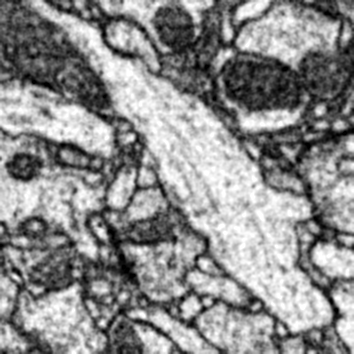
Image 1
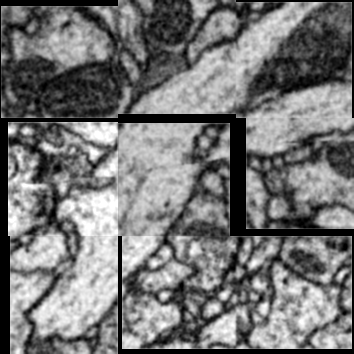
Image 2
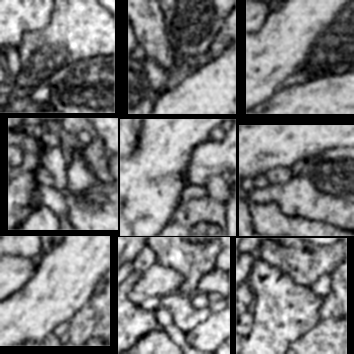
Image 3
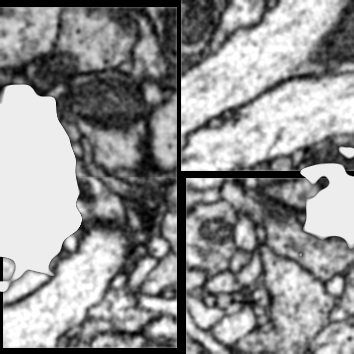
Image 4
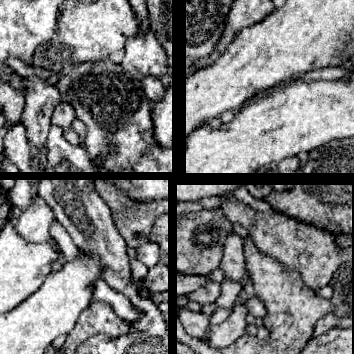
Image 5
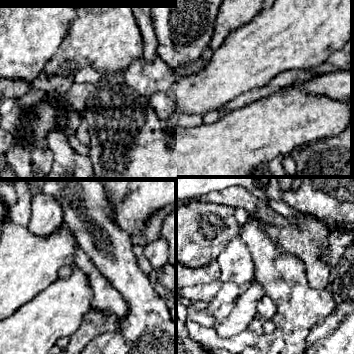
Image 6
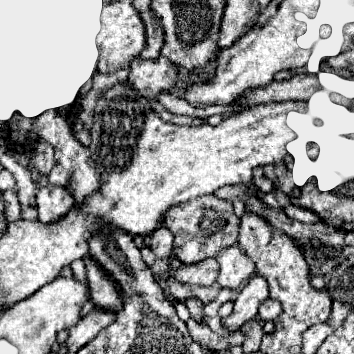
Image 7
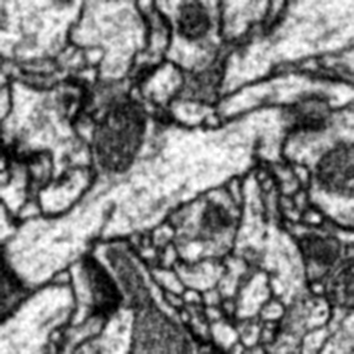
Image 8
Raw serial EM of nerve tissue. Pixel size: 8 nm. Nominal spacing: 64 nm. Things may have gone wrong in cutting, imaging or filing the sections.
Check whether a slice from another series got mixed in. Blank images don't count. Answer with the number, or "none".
none

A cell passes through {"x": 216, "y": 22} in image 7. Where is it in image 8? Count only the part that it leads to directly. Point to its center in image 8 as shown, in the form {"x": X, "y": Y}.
{"x": 190, "y": 2}

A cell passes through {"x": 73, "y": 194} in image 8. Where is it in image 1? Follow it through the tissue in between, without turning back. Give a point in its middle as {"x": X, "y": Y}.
{"x": 335, "y": 261}

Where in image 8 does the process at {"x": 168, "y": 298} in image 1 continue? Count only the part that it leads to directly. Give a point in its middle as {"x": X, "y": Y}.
{"x": 206, "y": 228}

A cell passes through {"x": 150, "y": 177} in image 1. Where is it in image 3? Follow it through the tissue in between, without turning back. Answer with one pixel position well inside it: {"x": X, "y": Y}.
{"x": 218, "y": 189}

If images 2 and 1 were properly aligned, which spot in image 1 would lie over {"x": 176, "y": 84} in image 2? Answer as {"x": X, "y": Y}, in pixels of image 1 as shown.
{"x": 167, "y": 88}

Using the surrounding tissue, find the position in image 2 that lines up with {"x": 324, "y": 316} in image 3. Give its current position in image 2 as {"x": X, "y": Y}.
{"x": 339, "y": 307}

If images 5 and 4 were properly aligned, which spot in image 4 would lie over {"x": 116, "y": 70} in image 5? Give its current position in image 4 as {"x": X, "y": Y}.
{"x": 121, "y": 83}

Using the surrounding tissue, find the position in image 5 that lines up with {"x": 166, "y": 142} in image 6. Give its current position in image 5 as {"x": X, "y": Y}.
{"x": 162, "y": 129}

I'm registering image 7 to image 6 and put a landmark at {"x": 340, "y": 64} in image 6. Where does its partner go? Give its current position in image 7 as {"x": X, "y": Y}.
{"x": 345, "y": 66}

